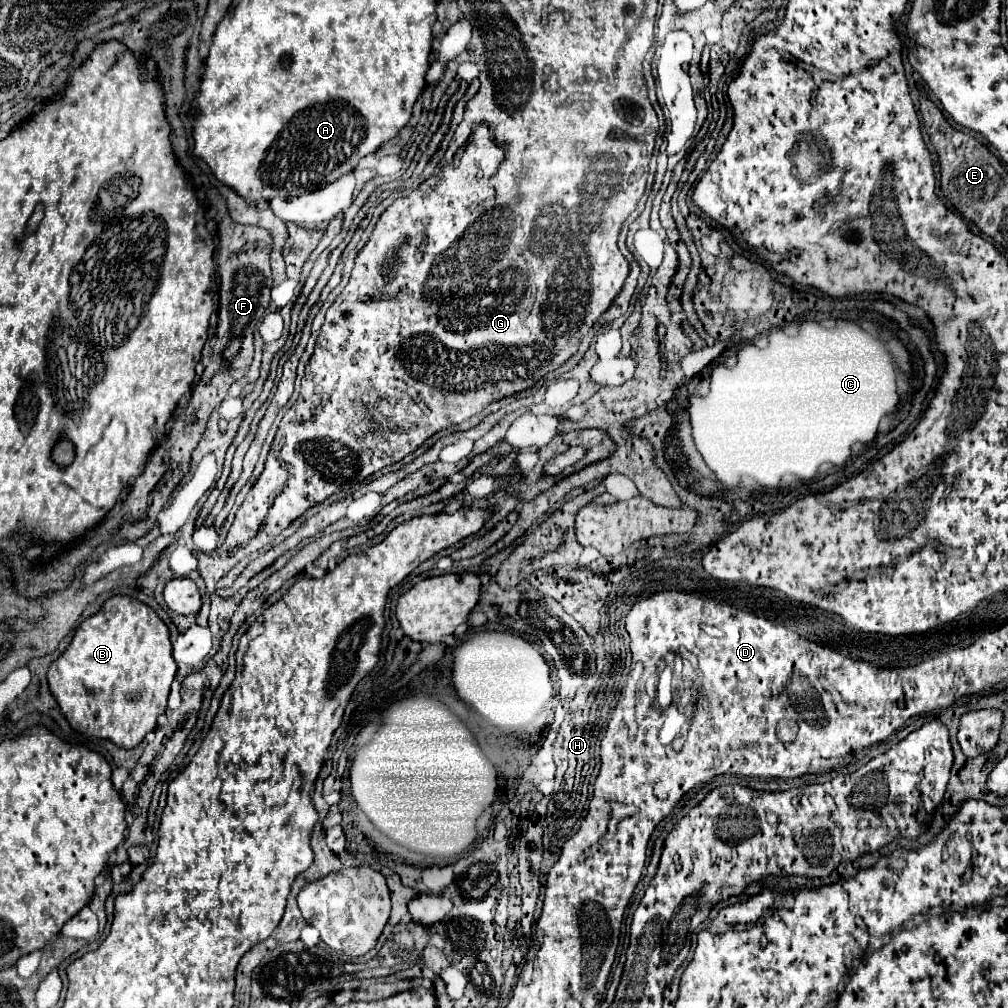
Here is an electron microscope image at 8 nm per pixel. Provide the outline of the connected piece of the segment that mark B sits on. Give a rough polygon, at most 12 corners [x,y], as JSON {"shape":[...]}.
{"shape":[[113,595],[47,681],[83,735],[133,749],[177,665],[149,605]]}

